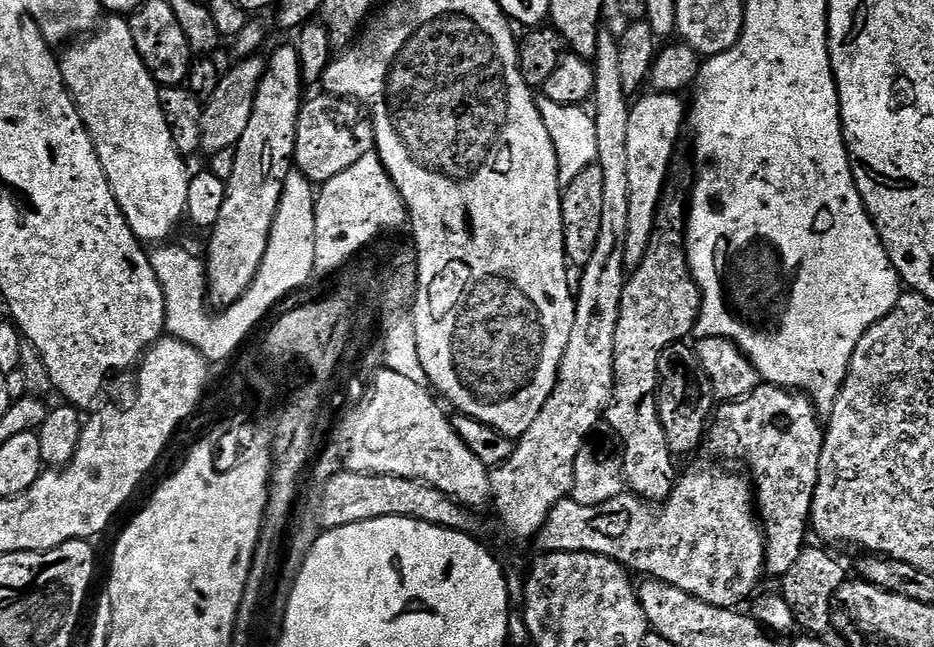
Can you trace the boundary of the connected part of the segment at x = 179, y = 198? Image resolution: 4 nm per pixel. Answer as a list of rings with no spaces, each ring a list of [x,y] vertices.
[[[112,18],[106,24],[69,47],[73,48],[65,54],[64,60],[62,56],[59,61],[60,72],[64,75],[64,86],[72,96],[77,112],[84,119],[86,130],[92,135],[102,170],[130,230],[137,240],[159,246],[172,240],[180,219],[183,221],[188,211],[189,161],[178,150],[170,134],[166,114],[160,105],[160,88],[134,46],[131,23],[124,18]]]

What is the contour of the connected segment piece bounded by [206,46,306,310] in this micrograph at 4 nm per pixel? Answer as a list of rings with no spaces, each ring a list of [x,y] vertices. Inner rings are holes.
[[[299,47],[280,48],[272,57],[267,57],[250,123],[246,126],[246,134],[242,134],[235,146],[234,178],[226,181],[226,203],[218,222],[210,229],[212,241],[206,255],[208,298],[217,309],[237,304],[262,266],[286,174],[294,168],[296,127],[305,99],[304,91],[306,85]]]

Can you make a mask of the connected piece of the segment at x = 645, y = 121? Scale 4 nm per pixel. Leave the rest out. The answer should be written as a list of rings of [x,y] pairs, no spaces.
[[[641,95],[641,100],[637,104],[635,101],[630,107],[630,127],[626,142],[630,177],[630,222],[626,229],[624,251],[624,267],[628,270],[635,270],[644,260],[646,246],[656,229],[656,211],[669,183],[668,167],[672,164],[680,131],[686,128],[686,104],[680,101],[683,99],[679,95],[651,95]]]

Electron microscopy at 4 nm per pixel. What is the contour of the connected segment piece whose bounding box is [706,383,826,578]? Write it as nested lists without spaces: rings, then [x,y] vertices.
[[[761,383],[746,398],[721,403],[710,421],[710,431],[706,436],[707,447],[712,447],[720,456],[733,456],[736,460],[748,463],[747,471],[754,481],[754,504],[758,509],[758,519],[766,541],[766,568],[771,575],[773,572],[779,578],[788,576],[788,571],[806,547],[804,535],[809,535],[810,532],[814,490],[818,486],[825,435],[826,428],[821,413],[816,411],[811,396],[779,388],[776,384]]]

